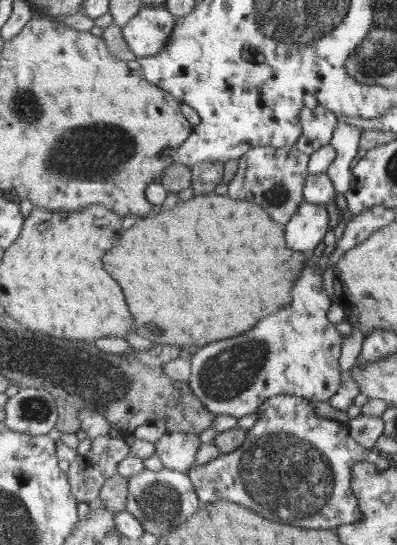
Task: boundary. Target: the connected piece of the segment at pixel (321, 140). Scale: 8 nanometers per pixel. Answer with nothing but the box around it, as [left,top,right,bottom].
[296,104,341,155]

